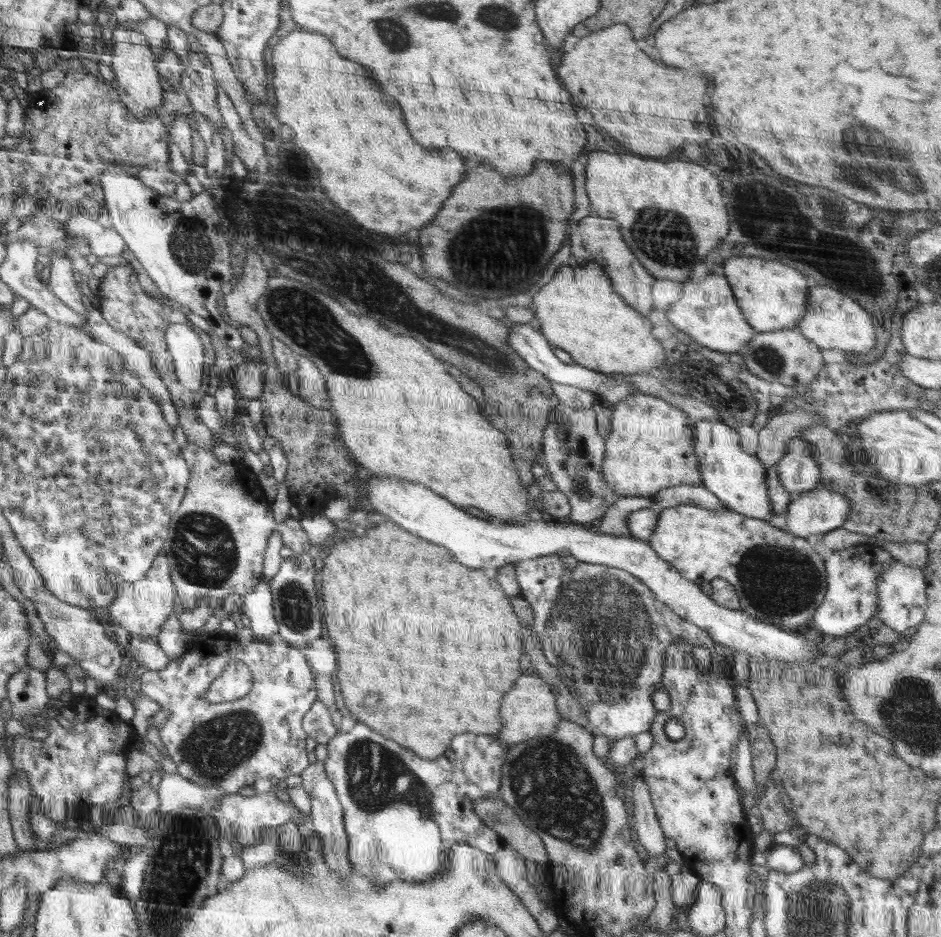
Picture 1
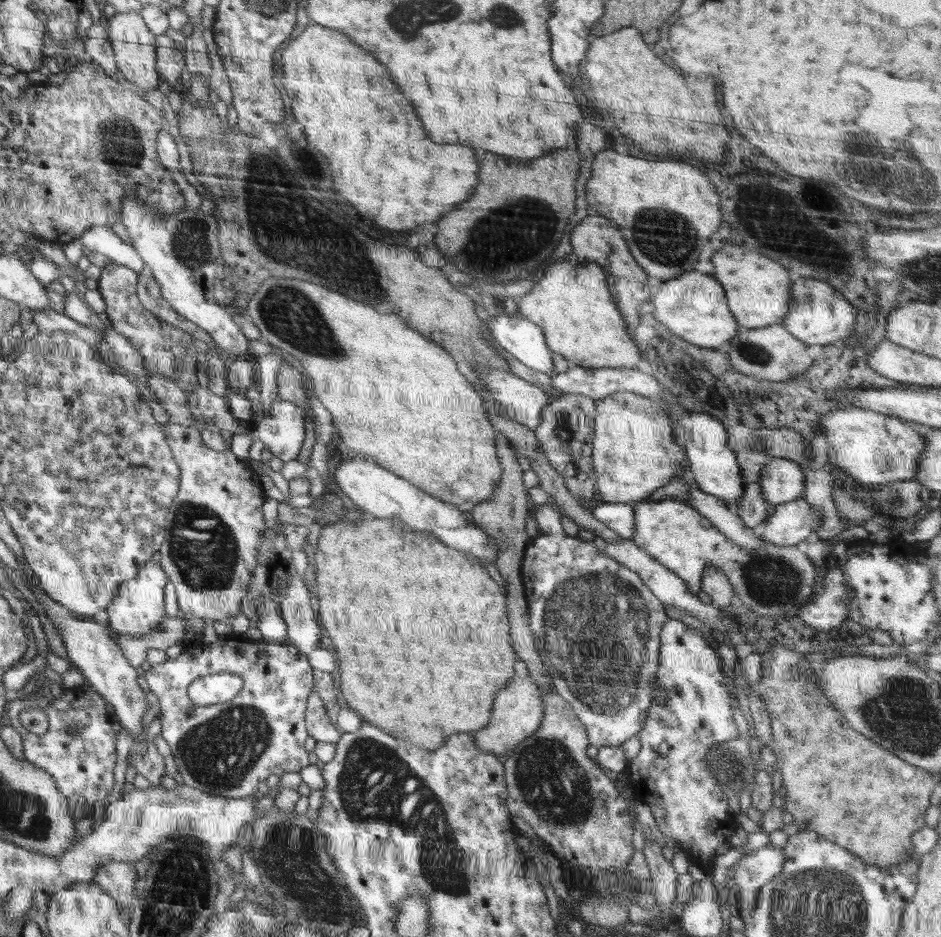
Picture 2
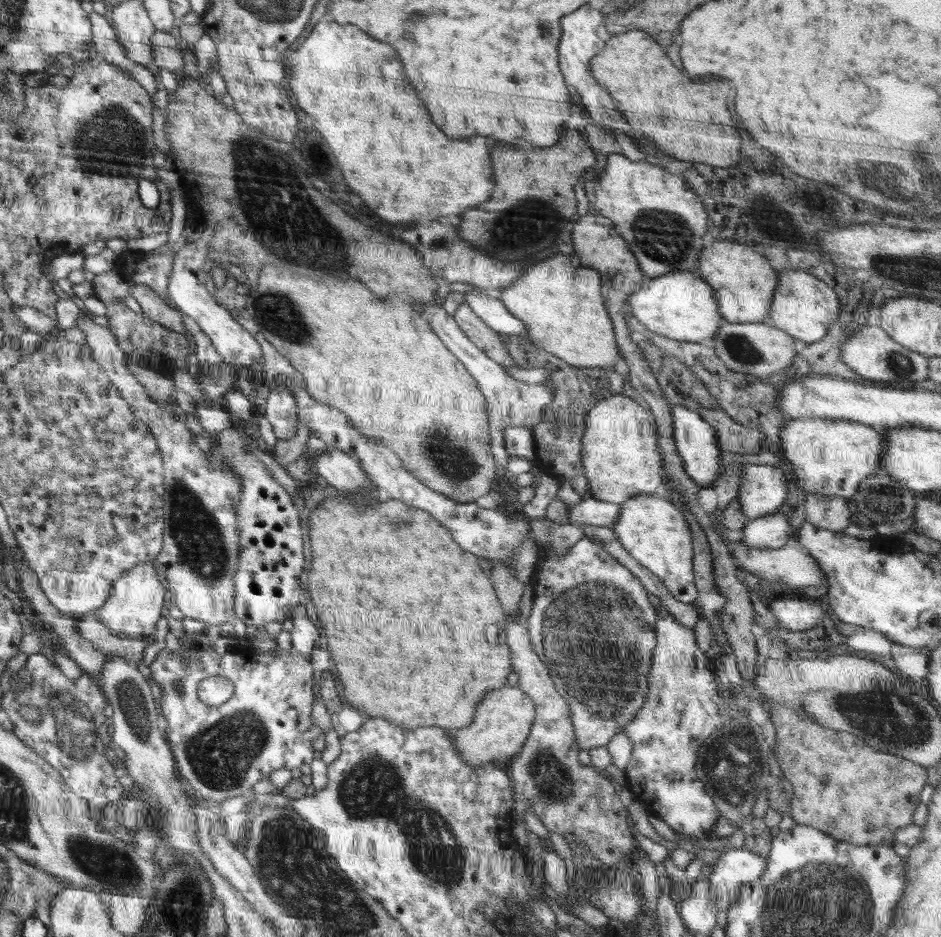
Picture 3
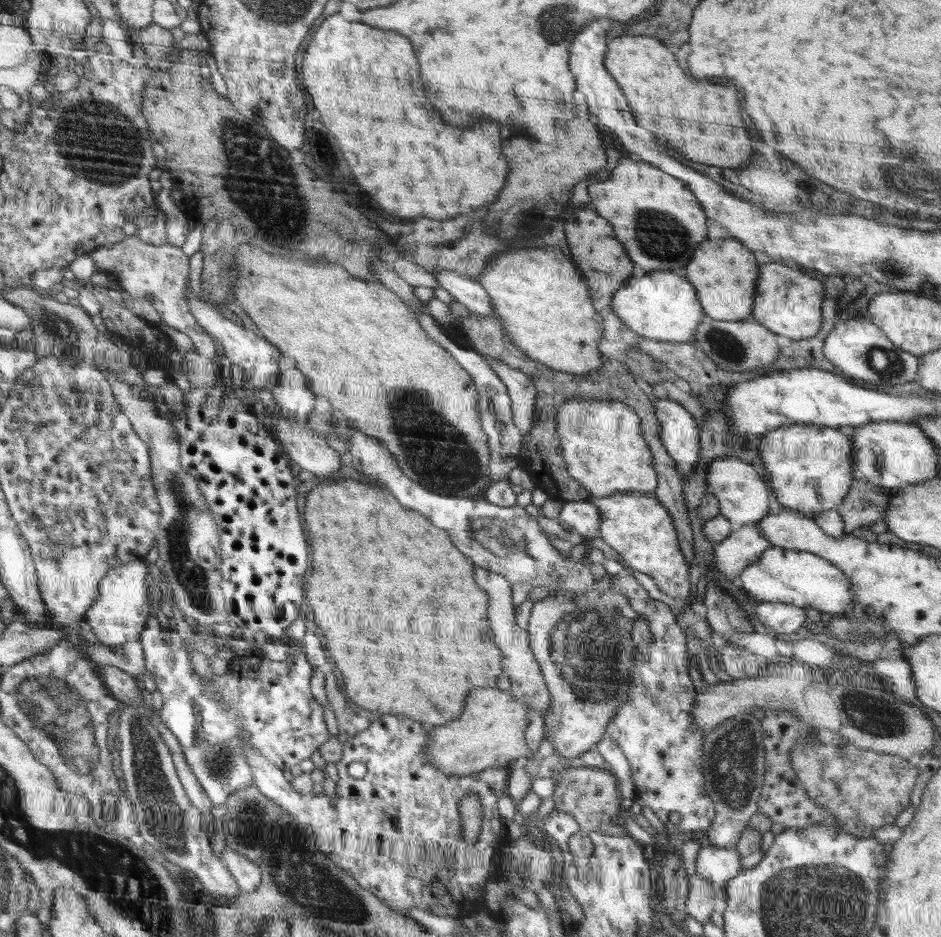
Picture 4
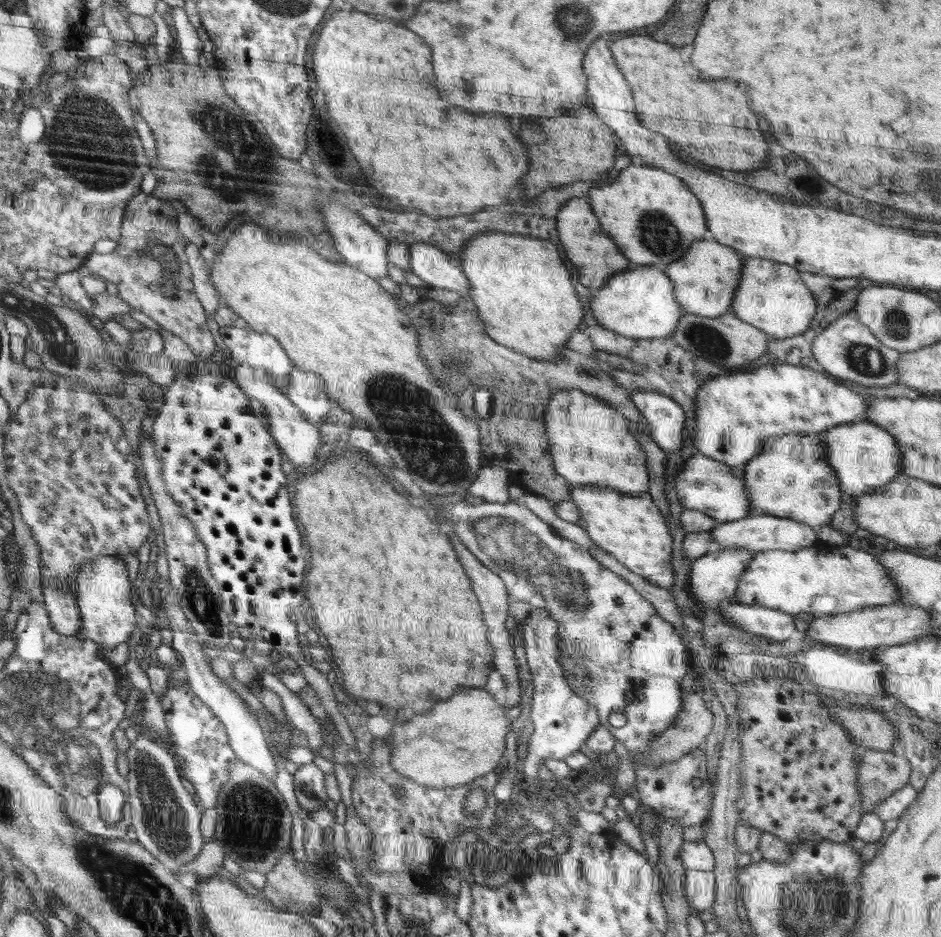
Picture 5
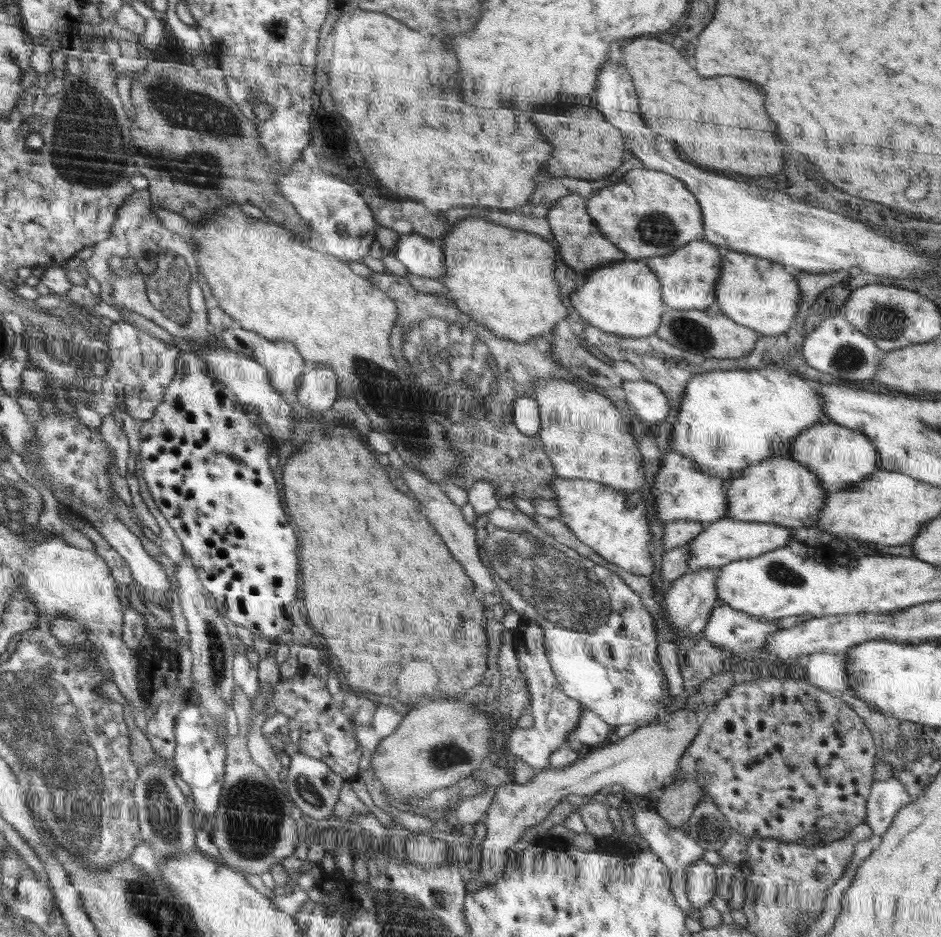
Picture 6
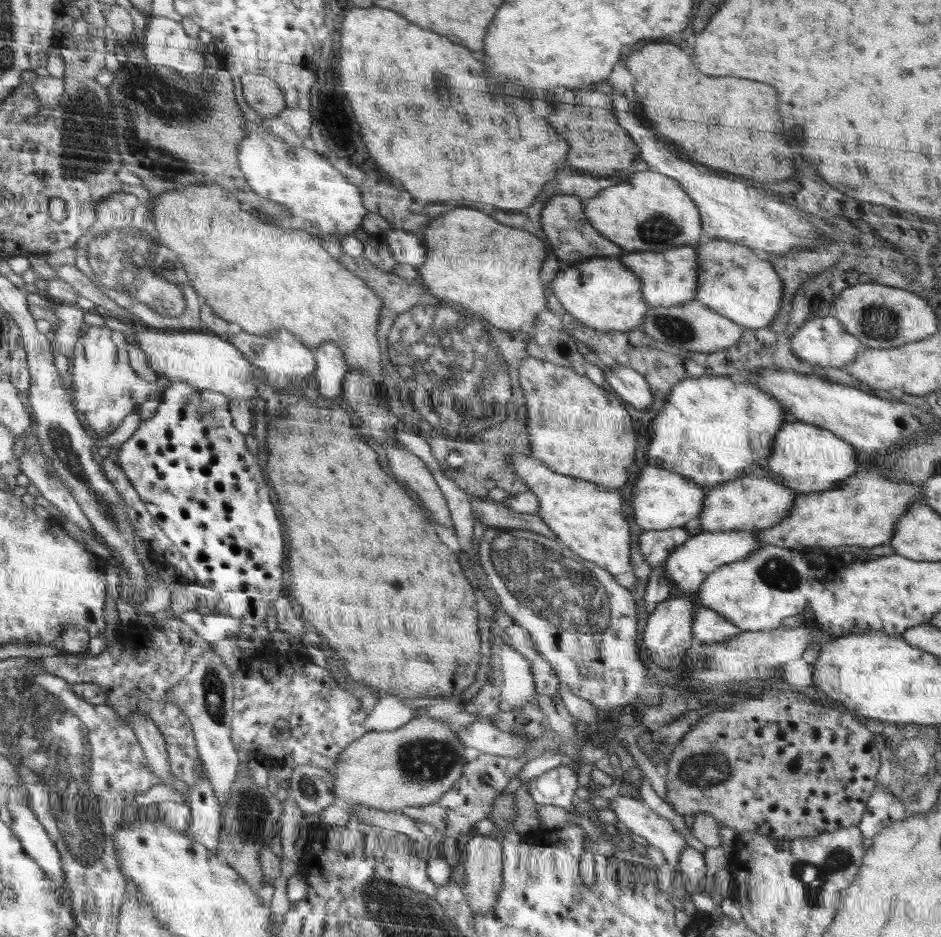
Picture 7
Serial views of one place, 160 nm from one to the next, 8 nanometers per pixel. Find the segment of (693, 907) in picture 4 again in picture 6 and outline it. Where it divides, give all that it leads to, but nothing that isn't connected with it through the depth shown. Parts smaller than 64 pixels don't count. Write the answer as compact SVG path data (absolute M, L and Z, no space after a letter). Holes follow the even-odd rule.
M698 860L685 869L687 878L687 894L694 907L703 907L710 904L716 890L715 866Z

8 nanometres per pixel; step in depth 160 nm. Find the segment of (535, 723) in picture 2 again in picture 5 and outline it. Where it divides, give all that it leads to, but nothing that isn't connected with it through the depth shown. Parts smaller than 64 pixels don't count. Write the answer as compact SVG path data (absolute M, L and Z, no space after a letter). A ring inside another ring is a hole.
M484 687L458 692L452 698L436 704L428 714L412 714L405 724L395 722L387 736L391 746L391 766L398 774L432 788L460 786L489 772L498 771L506 750L506 733L510 730L510 719L506 714L507 708L498 704Z

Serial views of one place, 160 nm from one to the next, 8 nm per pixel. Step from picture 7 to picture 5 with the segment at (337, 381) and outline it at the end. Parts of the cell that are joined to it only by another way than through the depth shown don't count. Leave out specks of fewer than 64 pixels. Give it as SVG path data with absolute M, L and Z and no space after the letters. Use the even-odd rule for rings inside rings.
M293 368L289 382L284 393L291 403L303 412L308 422L314 426L322 426L329 414L331 401L324 392L325 386L320 376L314 372Z

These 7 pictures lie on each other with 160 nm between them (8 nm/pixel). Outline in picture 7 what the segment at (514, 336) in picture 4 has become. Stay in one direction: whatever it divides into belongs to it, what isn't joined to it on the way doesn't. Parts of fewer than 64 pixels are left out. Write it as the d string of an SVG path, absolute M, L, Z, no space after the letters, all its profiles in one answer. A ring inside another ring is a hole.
M456 208L440 214L440 218L434 218L420 236L427 250L427 257L417 266L417 271L433 297L455 307L460 306L463 311L482 318L486 324L494 326L496 333L538 327L538 313L547 310L544 286L538 278L540 266L546 256L546 246L536 236L518 228L504 226L474 208Z

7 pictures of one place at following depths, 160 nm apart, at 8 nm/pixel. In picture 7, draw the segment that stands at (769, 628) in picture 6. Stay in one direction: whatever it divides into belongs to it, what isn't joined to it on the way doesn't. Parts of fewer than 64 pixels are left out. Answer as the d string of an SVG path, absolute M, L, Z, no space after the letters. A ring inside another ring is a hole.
M701 606L694 614L691 631L692 637L702 641L703 644L724 643L728 638L736 638L744 632L728 619L724 619L720 613Z

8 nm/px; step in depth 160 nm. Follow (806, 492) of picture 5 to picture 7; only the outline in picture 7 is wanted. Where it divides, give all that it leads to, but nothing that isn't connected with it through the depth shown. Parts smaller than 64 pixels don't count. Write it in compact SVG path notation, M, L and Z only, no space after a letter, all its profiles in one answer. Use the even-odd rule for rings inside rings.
M760 464L749 469L740 478L721 483L706 491L703 509L700 511L702 532L723 530L759 531L779 523L788 516L798 492L778 484Z

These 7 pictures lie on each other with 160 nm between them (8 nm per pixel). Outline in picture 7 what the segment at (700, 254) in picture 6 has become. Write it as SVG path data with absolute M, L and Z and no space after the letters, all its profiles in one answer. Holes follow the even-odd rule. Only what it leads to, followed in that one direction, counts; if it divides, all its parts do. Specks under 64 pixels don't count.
M694 244L682 245L680 248L673 248L664 252L630 252L630 254L622 256L620 260L640 279L642 298L650 307L674 306L695 300L699 266L697 265Z

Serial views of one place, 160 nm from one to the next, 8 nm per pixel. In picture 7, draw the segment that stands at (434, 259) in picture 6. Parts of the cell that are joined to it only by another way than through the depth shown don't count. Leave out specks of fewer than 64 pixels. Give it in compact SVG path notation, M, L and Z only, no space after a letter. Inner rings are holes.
M398 229L385 232L386 244L398 263L408 263L417 267L427 257L426 247L419 233Z

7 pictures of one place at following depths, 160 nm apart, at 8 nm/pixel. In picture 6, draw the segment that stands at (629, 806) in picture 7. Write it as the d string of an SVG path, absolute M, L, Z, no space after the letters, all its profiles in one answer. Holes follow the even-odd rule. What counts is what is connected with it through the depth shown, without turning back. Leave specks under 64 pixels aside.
M650 805L637 807L633 819L637 832L648 842L650 851L656 854L656 856L660 858L660 861L668 867L668 871L670 872L670 891L672 891L672 895L674 895L676 905L685 912L686 916L689 916L688 912L692 904L687 894L685 869L690 866L690 864L696 864L698 860L702 860L704 851L706 850L698 846L698 843L690 835L681 831L680 828L671 827L664 818L662 818L662 815L659 815L656 809L652 809Z

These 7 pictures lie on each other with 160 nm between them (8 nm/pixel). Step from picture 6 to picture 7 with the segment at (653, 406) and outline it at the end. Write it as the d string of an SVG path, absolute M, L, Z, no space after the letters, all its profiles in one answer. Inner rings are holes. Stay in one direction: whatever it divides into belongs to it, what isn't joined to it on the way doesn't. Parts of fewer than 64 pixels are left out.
M620 363L611 369L603 368L604 378L610 385L610 390L637 409L649 407L653 398L648 381L644 376L637 370Z

